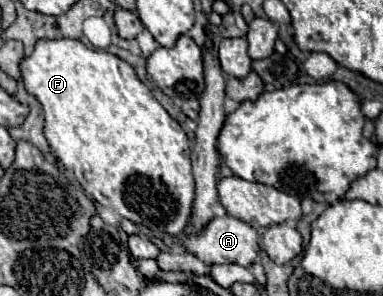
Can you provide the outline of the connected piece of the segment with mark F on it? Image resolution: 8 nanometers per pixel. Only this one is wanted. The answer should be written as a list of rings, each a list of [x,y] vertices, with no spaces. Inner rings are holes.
[[[54,38],[38,40],[34,52],[20,62],[20,70],[26,92],[42,104],[44,136],[52,152],[76,176],[88,198],[154,232],[180,234],[186,228],[194,198],[188,136],[138,80],[130,64],[106,50],[88,48],[80,40]]]

